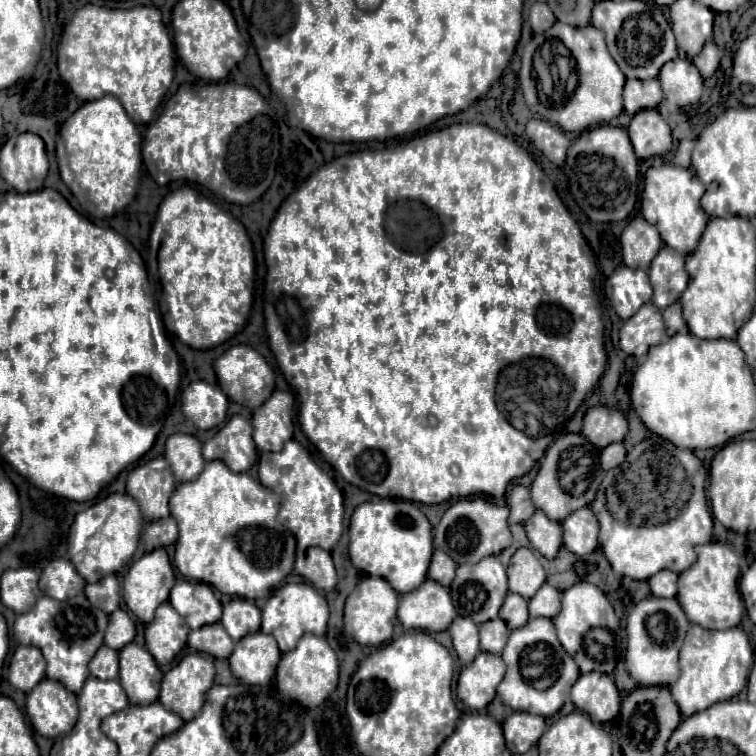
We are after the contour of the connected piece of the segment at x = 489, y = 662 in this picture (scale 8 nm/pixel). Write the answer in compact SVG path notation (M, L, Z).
M480 652L474 662L460 672L456 696L472 710L484 710L494 700L504 674L506 666L498 654Z

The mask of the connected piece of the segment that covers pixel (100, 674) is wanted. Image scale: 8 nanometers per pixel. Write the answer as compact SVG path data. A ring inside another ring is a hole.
M102 646L90 660L90 674L100 680L118 678L118 652L108 646Z

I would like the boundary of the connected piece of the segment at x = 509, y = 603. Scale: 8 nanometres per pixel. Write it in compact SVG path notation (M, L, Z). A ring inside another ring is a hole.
M508 594L500 608L500 618L510 630L524 626L524 622L528 622L528 602L520 594Z

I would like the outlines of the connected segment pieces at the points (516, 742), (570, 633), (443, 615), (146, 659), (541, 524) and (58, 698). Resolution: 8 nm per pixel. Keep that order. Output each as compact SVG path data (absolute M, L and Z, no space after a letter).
M512 712L502 726L508 750L512 754L522 754L528 752L540 740L546 722L542 716L534 716L528 712Z
M578 582L572 588L568 588L566 592L562 592L562 610L556 614L556 618L552 618L552 622L556 626L556 634L558 634L560 644L576 660L582 674L592 672L596 668L596 660L586 656L586 652L584 652L584 646L582 646L584 634L592 628L608 628L612 632L620 630L620 620L616 618L612 604L604 596L604 592L590 582Z
M430 578L424 580L420 588L400 596L398 620L404 628L440 632L450 626L454 616L456 610L452 610L448 588L432 582Z
M130 642L120 650L120 684L130 704L156 702L162 670L144 646Z
M536 510L532 518L524 524L524 528L526 528L528 540L544 558L556 556L562 544L562 530L558 522L552 522L542 510Z
M44 678L28 692L26 714L40 736L58 738L76 724L76 694L68 692L60 682Z

